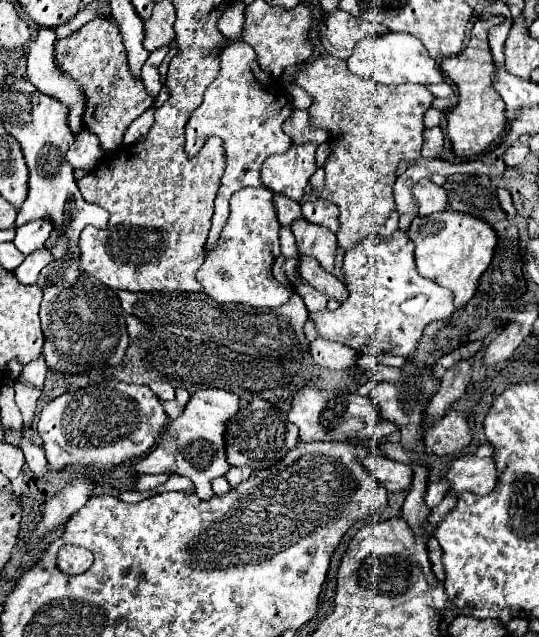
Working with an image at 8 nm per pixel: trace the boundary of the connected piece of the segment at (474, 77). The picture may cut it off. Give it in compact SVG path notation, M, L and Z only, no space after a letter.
M495 16L495 18L489 18L489 20L485 20L485 18L477 20L473 30L471 30L471 38L469 38L467 46L459 54L449 56L441 62L441 70L457 86L459 102L451 110L451 114L447 116L447 134L453 142L455 154L461 156L461 158L483 156L487 150L491 150L507 134L505 104L503 104L501 96L497 96L497 90L493 88L497 66L493 62L491 48L487 44L489 30L497 24L501 24L501 22L503 22L503 16Z

